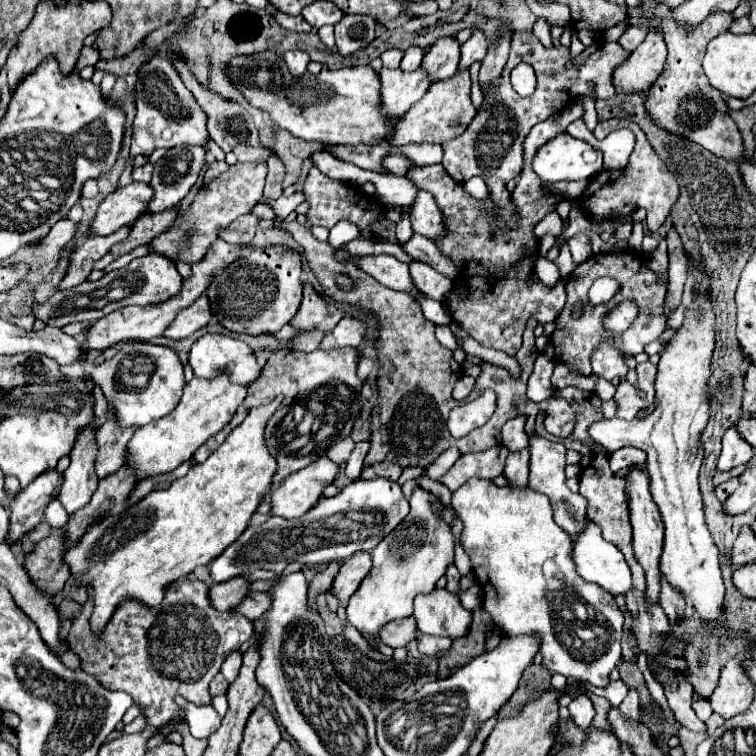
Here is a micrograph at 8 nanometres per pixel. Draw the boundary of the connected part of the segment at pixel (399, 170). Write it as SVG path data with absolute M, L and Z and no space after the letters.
M389 155L381 161L383 171L385 173L393 173L393 175L405 175L407 169L413 165L409 159L405 159L403 155Z

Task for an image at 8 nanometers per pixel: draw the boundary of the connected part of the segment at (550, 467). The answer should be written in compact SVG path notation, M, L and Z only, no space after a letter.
M531 437L531 445L529 445L529 453L531 453L531 473L529 473L529 487L537 493L543 493L549 497L551 507L553 507L553 519L555 523L559 523L571 539L577 537L577 533L581 529L585 529L587 525L587 499L583 499L579 493L573 493L567 489L565 485L565 445L563 443L553 443L549 439L543 437Z

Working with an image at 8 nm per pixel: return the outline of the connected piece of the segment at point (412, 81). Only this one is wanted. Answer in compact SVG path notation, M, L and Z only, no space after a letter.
M419 67L415 71L403 69L381 69L381 107L387 115L399 117L409 111L413 103L417 103L425 91L431 87L429 73Z

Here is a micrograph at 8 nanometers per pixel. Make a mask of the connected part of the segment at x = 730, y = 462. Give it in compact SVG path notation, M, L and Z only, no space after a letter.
M729 427L723 435L723 449L717 461L719 471L729 471L731 467L737 467L741 463L747 463L753 457L753 447L743 439L743 435L737 431L737 427Z

